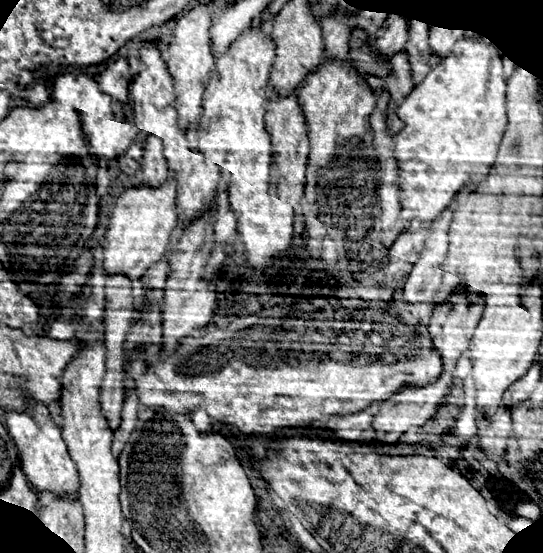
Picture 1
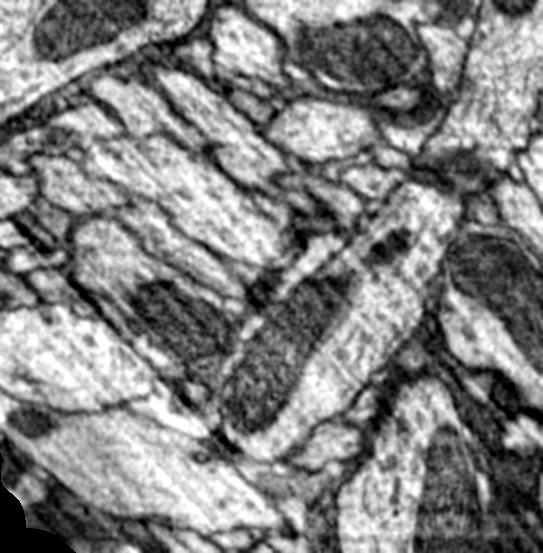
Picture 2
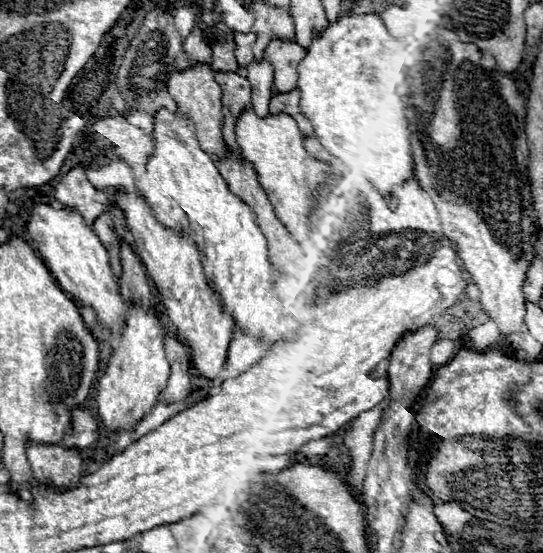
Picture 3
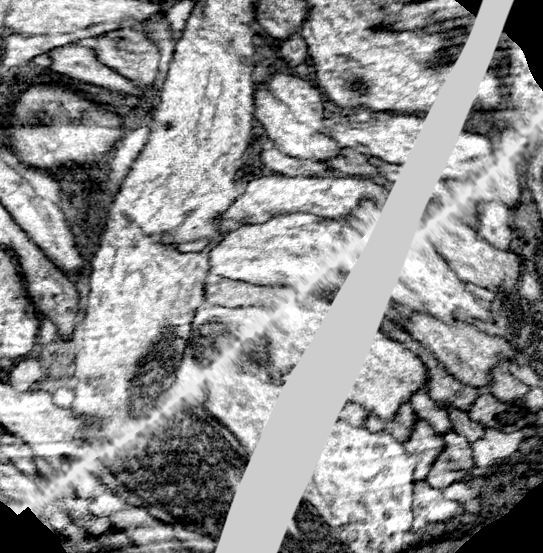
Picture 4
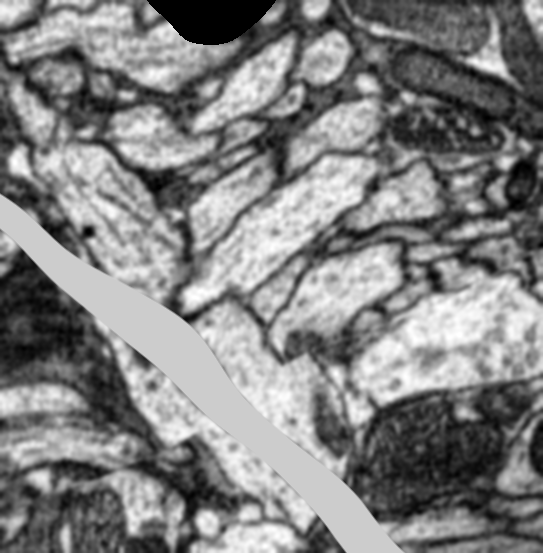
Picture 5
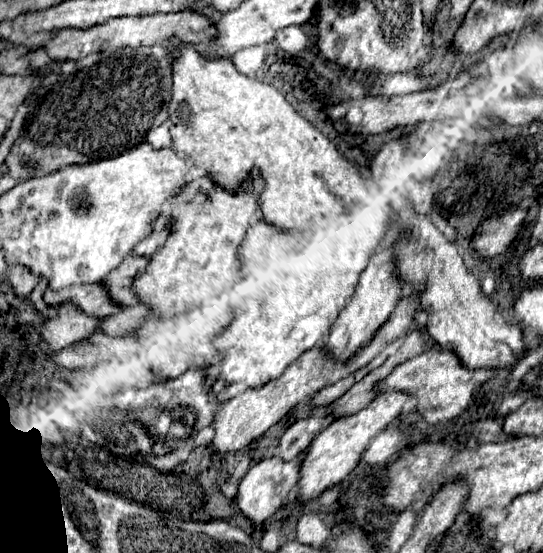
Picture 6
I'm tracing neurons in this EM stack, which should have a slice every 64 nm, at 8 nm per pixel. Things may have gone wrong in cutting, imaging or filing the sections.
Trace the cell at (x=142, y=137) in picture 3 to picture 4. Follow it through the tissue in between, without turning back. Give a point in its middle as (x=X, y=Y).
(x=468, y=254)

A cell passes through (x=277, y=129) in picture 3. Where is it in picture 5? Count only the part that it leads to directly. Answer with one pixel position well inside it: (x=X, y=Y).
(x=325, y=300)

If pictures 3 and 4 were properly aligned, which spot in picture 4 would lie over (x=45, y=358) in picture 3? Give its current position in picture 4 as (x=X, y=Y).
(x=377, y=70)

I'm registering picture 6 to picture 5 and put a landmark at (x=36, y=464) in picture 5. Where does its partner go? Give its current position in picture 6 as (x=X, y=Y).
(x=445, y=83)

